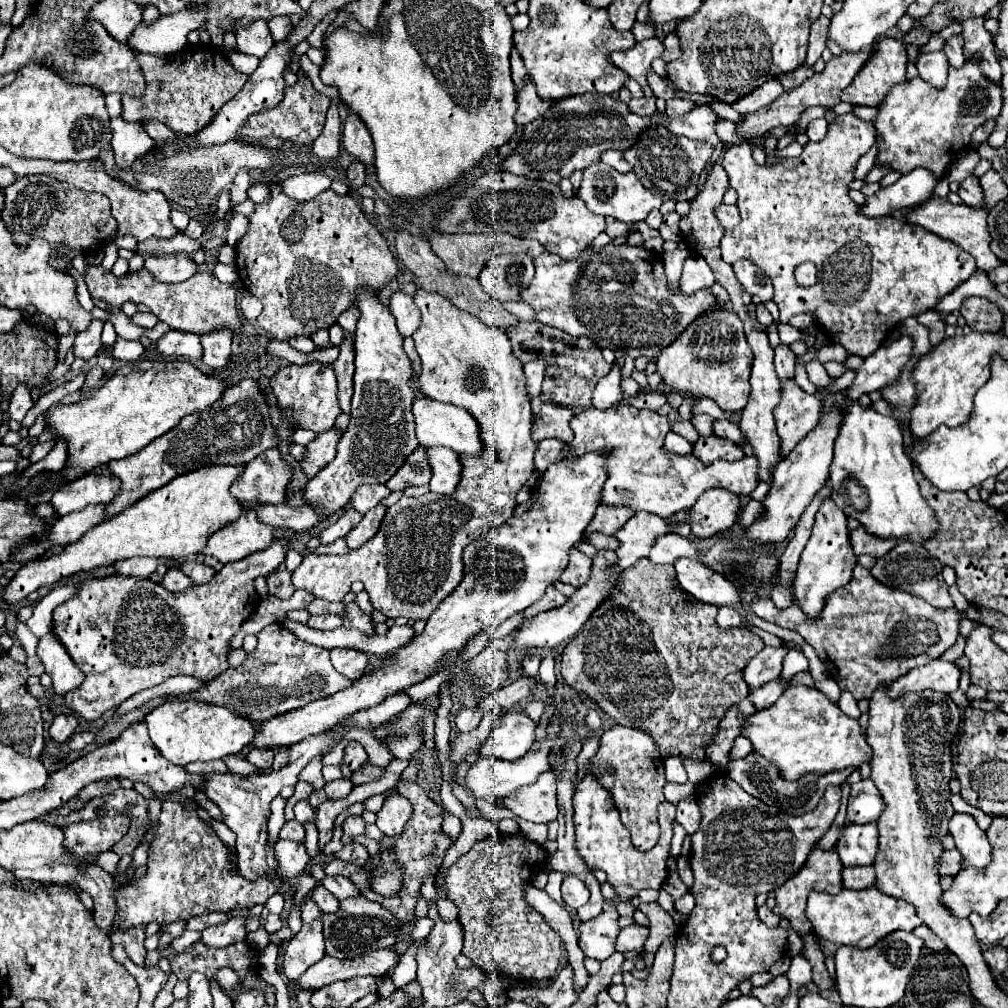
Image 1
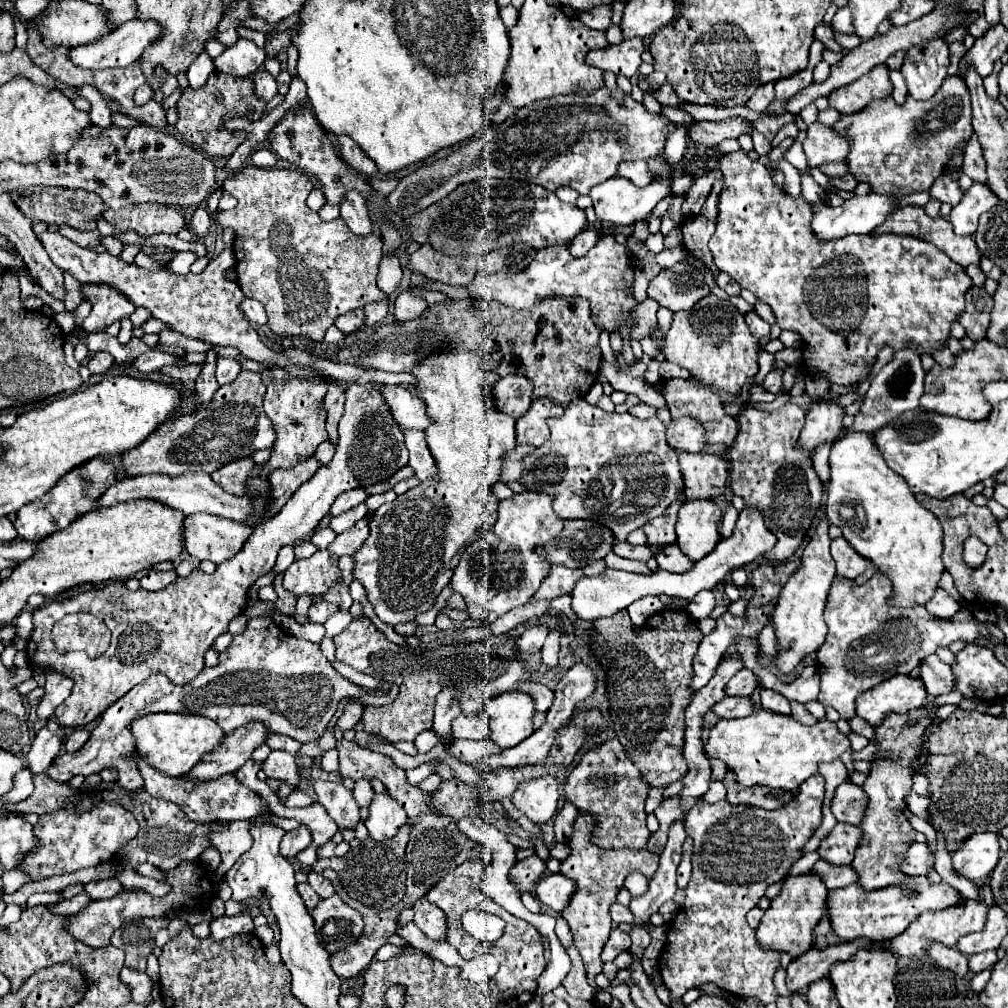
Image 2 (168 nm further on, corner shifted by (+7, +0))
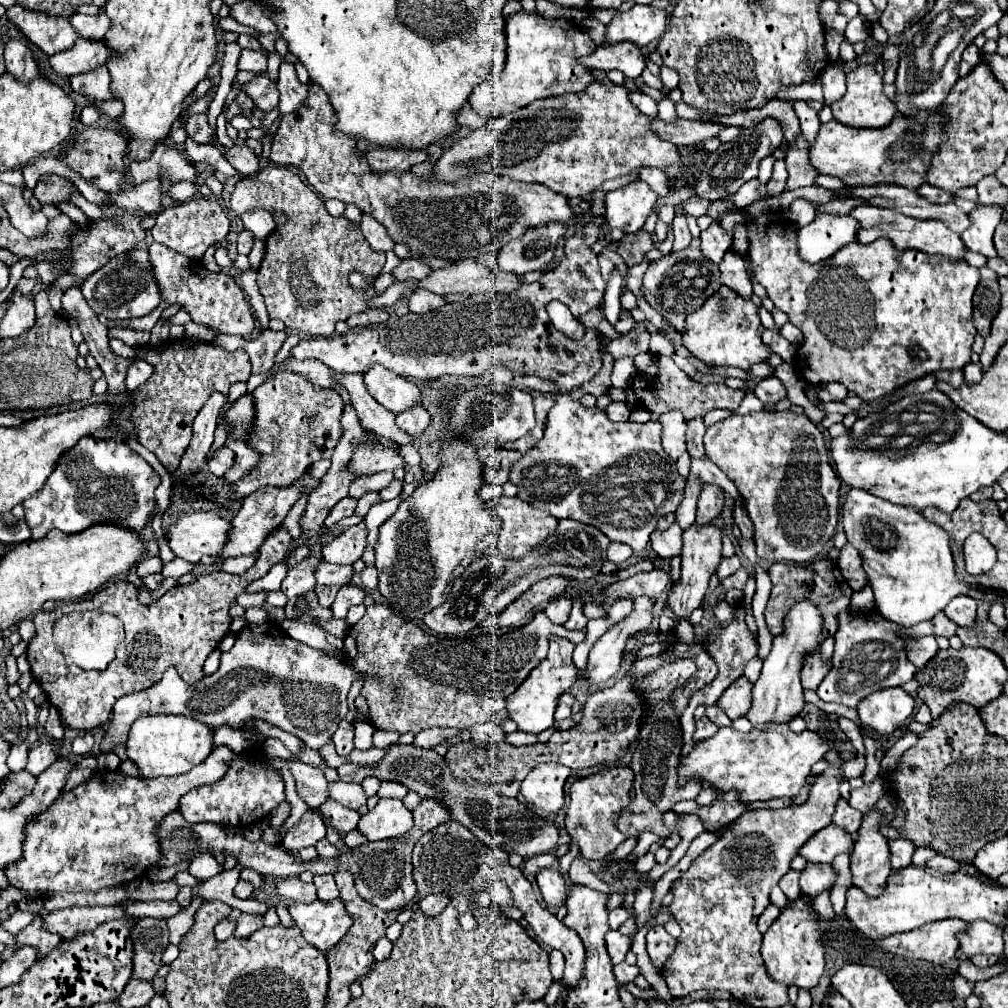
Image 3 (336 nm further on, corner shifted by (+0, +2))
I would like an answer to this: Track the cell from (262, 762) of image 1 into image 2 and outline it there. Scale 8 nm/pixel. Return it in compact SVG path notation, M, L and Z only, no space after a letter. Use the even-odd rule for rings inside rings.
M271 751L271 755L263 761L261 769L267 773L267 777L277 777L277 779L283 779L285 783L291 783L291 785L299 785L299 767L297 767L297 761L293 755L289 753L283 753L283 751Z

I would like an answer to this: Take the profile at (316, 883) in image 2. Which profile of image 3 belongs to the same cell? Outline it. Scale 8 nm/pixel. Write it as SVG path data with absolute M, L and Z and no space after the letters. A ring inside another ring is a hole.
M316 875L314 885L316 885L316 897L320 901L332 901L338 897L338 887L332 875Z

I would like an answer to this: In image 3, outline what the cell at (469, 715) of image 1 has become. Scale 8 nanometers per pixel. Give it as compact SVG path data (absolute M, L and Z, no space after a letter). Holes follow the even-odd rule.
M480 723L470 727L470 735L478 743L502 743L506 737L506 731L502 729L502 725L496 725L496 723Z

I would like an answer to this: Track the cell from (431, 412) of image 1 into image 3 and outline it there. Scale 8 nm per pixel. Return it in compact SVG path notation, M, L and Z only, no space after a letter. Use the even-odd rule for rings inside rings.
M372 365L366 373L362 373L362 377L370 395L392 413L406 411L420 403L418 387L412 381L390 373L390 369L382 365Z

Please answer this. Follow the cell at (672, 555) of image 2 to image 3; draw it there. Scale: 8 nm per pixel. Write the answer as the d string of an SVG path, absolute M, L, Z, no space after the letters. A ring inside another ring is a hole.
M674 523L664 531L656 529L650 535L650 545L662 559L672 559L674 555L678 555L682 551L682 529L680 529L680 525Z

